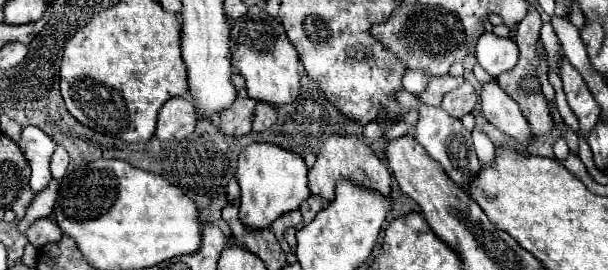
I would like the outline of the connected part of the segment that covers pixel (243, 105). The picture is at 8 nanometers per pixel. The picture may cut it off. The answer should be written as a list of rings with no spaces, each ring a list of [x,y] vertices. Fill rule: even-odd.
[[[231,72],[231,82],[235,84],[237,98],[229,108],[219,112],[219,130],[227,136],[243,136],[251,132],[251,118],[257,102],[247,96],[239,72]]]

